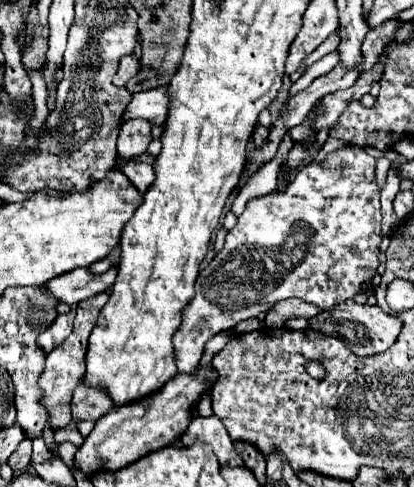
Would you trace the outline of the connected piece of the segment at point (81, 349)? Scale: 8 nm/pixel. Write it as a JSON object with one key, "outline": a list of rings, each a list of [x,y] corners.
{"outline":[[[99,293],[99,295],[93,295],[91,299],[85,299],[83,303],[77,303],[77,317],[75,317],[73,333],[59,347],[55,347],[55,351],[51,351],[51,355],[47,355],[45,359],[45,369],[39,375],[39,387],[41,387],[39,403],[43,403],[43,407],[47,409],[47,423],[51,425],[53,431],[65,429],[71,423],[71,397],[73,397],[73,389],[81,383],[81,377],[85,373],[87,339],[107,299],[109,299],[109,293]]]}

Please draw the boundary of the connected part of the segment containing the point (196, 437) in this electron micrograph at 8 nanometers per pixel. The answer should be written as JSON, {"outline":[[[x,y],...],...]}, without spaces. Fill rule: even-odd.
{"outline":[[[215,415],[207,417],[207,419],[197,417],[189,423],[187,431],[181,437],[181,443],[185,447],[191,447],[191,443],[195,443],[195,441],[203,441],[203,443],[211,445],[221,467],[225,467],[225,465],[231,465],[231,467],[243,465],[243,459],[237,455],[237,451],[233,447],[233,441],[229,439],[223,423]]]}

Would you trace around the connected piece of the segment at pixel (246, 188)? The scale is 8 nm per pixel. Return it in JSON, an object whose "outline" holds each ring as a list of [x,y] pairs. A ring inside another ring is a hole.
{"outline":[[[285,133],[285,137],[281,139],[279,147],[277,147],[277,153],[271,161],[267,161],[265,165],[261,165],[251,177],[249,181],[239,189],[239,193],[235,195],[235,201],[233,201],[233,207],[231,211],[239,217],[247,205],[249,199],[253,197],[259,197],[259,195],[267,195],[271,191],[277,189],[277,175],[279,175],[279,167],[281,167],[281,161],[285,159],[287,151],[291,151],[293,147],[293,139],[289,133]]]}

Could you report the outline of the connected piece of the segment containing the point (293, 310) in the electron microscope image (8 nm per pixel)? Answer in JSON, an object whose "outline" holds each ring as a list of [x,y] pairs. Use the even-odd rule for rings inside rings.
{"outline":[[[283,299],[279,303],[275,303],[271,307],[271,311],[267,311],[265,317],[265,327],[285,327],[285,323],[293,317],[305,317],[311,319],[319,313],[319,307],[311,305],[311,303],[303,303],[301,299]]]}

